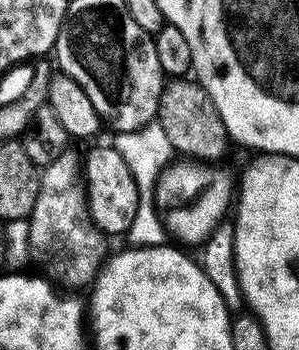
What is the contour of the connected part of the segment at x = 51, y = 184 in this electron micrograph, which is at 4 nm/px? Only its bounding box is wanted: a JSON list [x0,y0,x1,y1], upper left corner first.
[27,148,104,278]

